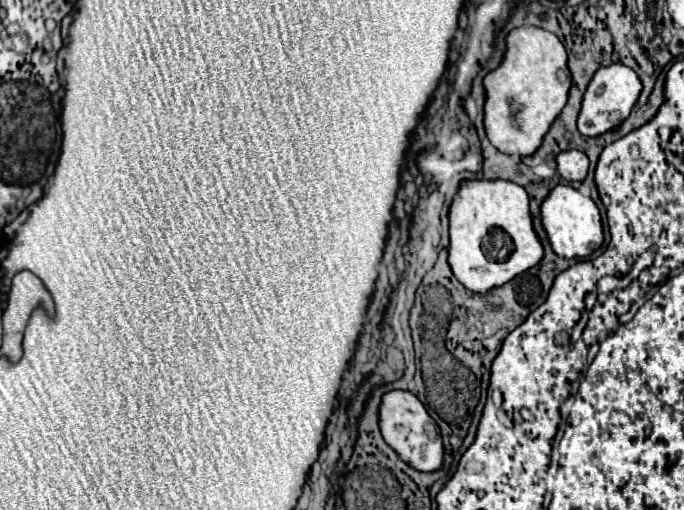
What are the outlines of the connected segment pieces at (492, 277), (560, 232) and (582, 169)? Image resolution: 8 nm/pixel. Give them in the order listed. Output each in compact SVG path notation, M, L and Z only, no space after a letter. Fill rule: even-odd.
M463 181L449 209L449 235L449 265L453 275L473 293L489 293L543 259L543 245L533 229L527 191L511 181Z
M557 185L547 199L541 205L541 217L543 217L543 227L549 235L549 241L553 245L553 251L559 257L565 259L575 259L575 257L587 257L595 249L599 249L605 241L603 237L603 223L597 205L593 203L591 197L581 195L575 187L571 185Z
M571 149L557 155L557 171L567 181L583 181L589 171L589 159L583 151Z

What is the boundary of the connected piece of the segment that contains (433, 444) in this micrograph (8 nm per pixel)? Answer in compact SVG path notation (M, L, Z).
M391 391L383 397L379 409L379 427L387 445L403 459L407 465L421 473L433 473L443 465L443 439L439 437L439 427L435 419L427 413L425 405L407 391Z

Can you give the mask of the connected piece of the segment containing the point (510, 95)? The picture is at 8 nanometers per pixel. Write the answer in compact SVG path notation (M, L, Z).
M517 27L507 37L507 53L503 63L485 77L487 101L485 101L485 133L493 147L505 155L531 157L543 143L549 127L567 103L569 87L573 83L571 71L567 67L567 51L557 35L539 27Z

